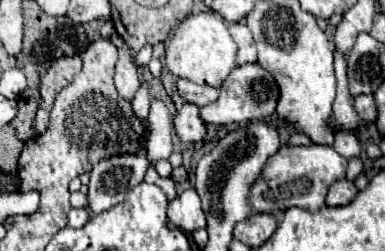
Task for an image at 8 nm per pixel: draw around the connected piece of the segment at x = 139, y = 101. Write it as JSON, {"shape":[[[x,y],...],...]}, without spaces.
{"shape":[[[142,83],[142,87],[138,89],[138,93],[132,101],[132,109],[134,109],[134,115],[142,117],[142,119],[146,119],[148,113],[150,113],[150,95],[148,95],[148,89],[146,89],[144,83]]]}

